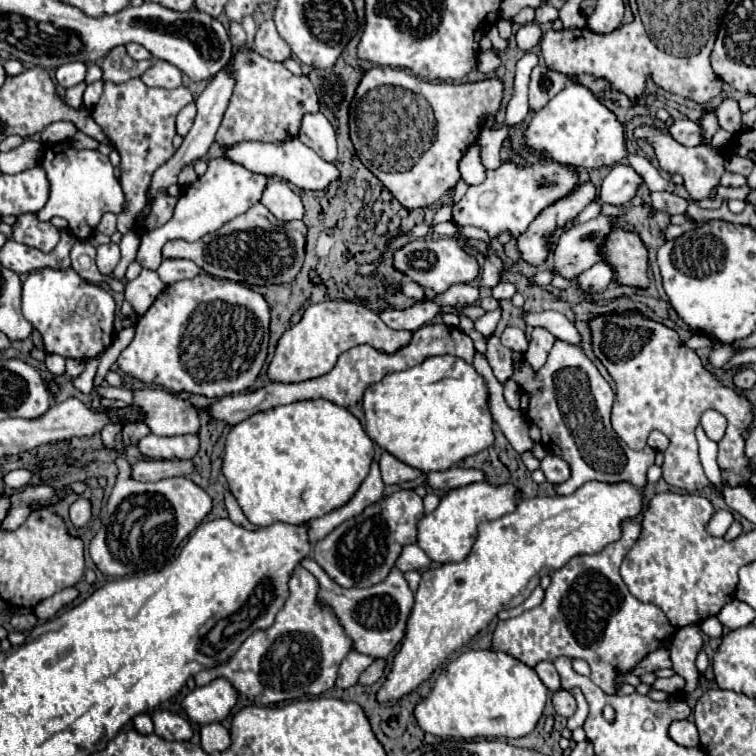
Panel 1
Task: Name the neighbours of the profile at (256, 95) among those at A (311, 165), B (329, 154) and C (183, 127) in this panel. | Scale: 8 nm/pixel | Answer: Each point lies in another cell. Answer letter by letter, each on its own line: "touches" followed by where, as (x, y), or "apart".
A: touches (261, 141)
B: touches (302, 120)
C: apart

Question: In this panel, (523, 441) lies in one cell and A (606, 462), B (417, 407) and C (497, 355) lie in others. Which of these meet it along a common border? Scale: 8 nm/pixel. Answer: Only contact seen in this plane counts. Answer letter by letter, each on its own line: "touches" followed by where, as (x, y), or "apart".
A: touches (544, 447)
B: touches (486, 391)
C: touches (492, 371)

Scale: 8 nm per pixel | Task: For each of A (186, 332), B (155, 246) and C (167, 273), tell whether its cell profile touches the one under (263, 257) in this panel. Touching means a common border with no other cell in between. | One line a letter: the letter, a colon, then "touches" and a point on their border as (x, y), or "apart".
A: touches (229, 279)
B: touches (207, 233)
C: touches (186, 259)

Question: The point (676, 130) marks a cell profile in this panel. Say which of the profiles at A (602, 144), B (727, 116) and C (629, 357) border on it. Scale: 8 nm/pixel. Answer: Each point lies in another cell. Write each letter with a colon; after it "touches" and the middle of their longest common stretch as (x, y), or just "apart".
A: apart
B: apart
C: apart

